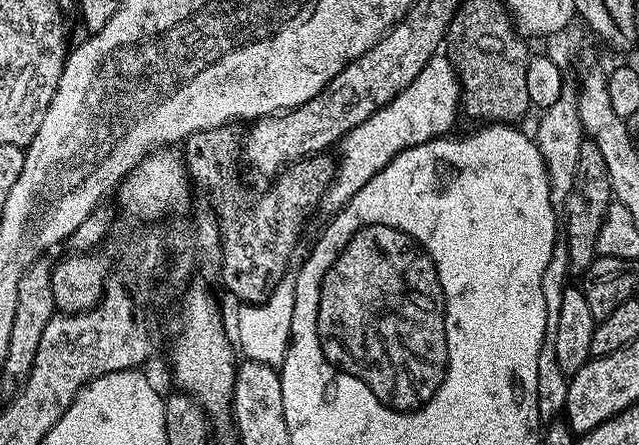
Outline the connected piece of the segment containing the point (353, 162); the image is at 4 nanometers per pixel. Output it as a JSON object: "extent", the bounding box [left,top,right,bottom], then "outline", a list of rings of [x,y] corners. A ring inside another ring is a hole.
{"extent":[320,54,462,213],"outline":[[[446,54],[433,55],[420,69],[416,81],[408,85],[388,105],[384,105],[368,121],[356,125],[340,140],[342,156],[337,156],[334,179],[330,182],[330,188],[324,193],[320,204],[321,210],[329,213],[337,213],[380,169],[384,169],[404,149],[415,147],[421,143],[427,143],[433,139],[441,139],[447,134],[446,131],[457,119],[460,119],[460,100],[462,86],[458,83],[458,74],[454,72],[454,66]]]}

